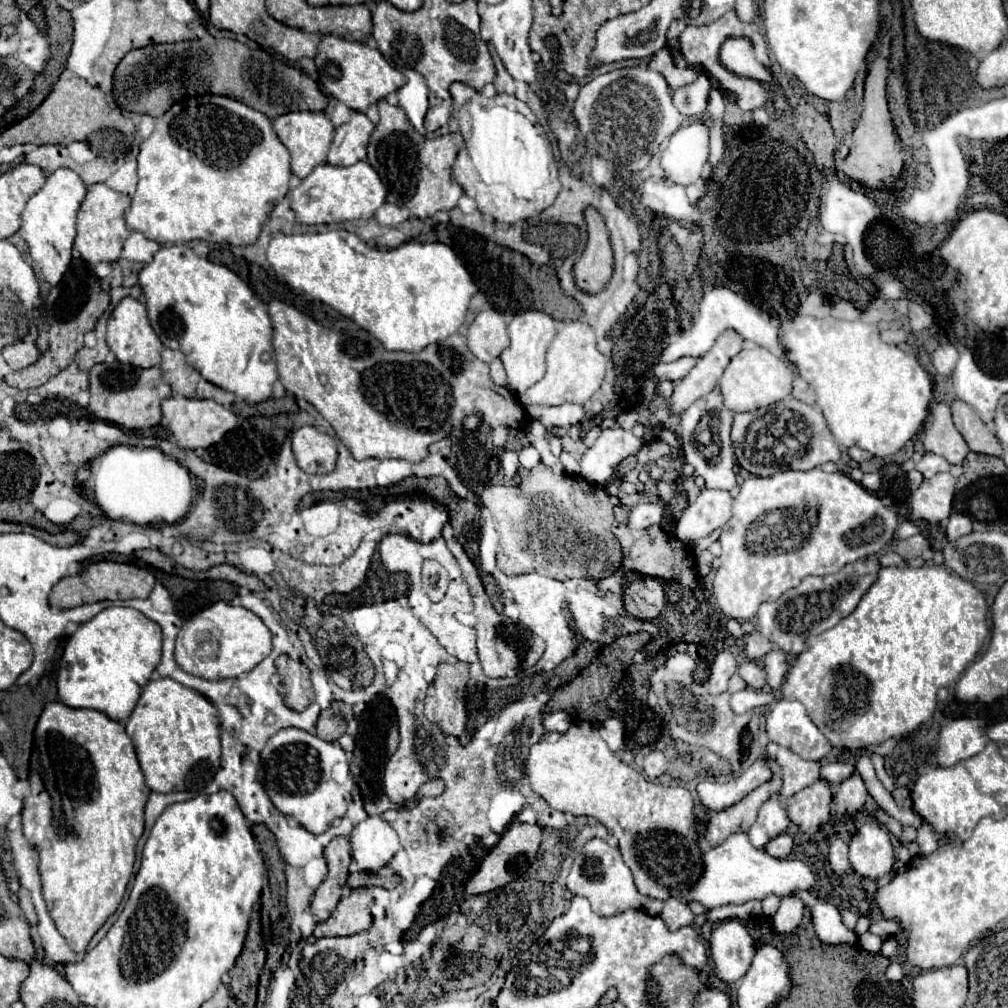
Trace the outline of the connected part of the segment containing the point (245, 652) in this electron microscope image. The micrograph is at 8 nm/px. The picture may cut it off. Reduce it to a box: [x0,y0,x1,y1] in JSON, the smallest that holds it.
[176,601,272,681]

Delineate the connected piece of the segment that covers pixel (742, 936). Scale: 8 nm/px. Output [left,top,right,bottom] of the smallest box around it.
[710,919,756,983]

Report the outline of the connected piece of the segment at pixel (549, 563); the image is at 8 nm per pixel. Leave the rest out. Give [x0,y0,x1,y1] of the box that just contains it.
[480,463,622,579]

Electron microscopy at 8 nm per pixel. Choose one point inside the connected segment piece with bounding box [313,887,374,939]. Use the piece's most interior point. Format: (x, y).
(352, 915)

